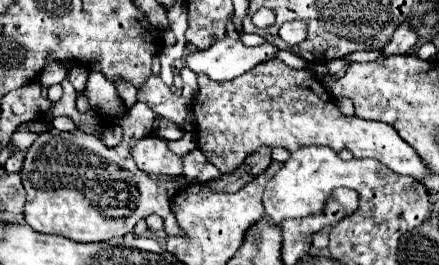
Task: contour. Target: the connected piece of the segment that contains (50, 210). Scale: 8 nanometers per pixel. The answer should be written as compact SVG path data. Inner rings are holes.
M81 130L43 132L25 152L23 168L19 172L27 192L27 202L23 210L25 222L33 230L43 234L61 234L75 242L103 242L115 236L125 236L141 218L149 214L159 214L165 222L166 234L181 236L181 228L169 208L169 200L173 198L175 186L181 188L185 184L185 178L181 176L167 182L149 178L133 164L129 146L131 138L125 138L123 144L109 148L97 136L85 134ZM105 182L111 182L113 186L107 186ZM111 188L117 190L117 194L137 194L137 202L131 214L113 218L101 212L101 194Z

